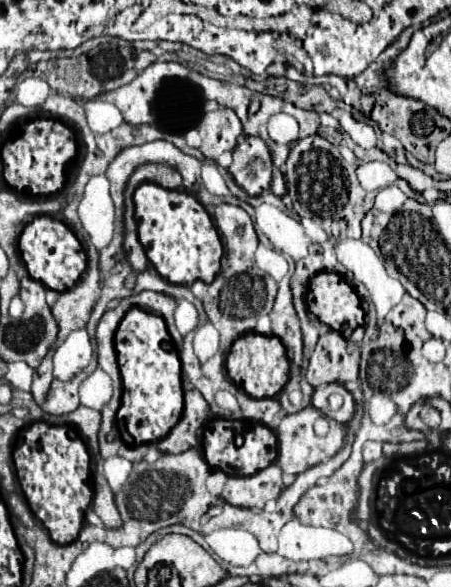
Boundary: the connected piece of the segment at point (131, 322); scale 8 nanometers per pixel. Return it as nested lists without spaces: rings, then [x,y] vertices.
[[[139,307],[129,309],[115,333],[115,349],[123,381],[117,417],[125,421],[125,427],[137,445],[163,439],[177,425],[183,411],[181,363],[165,321]]]

